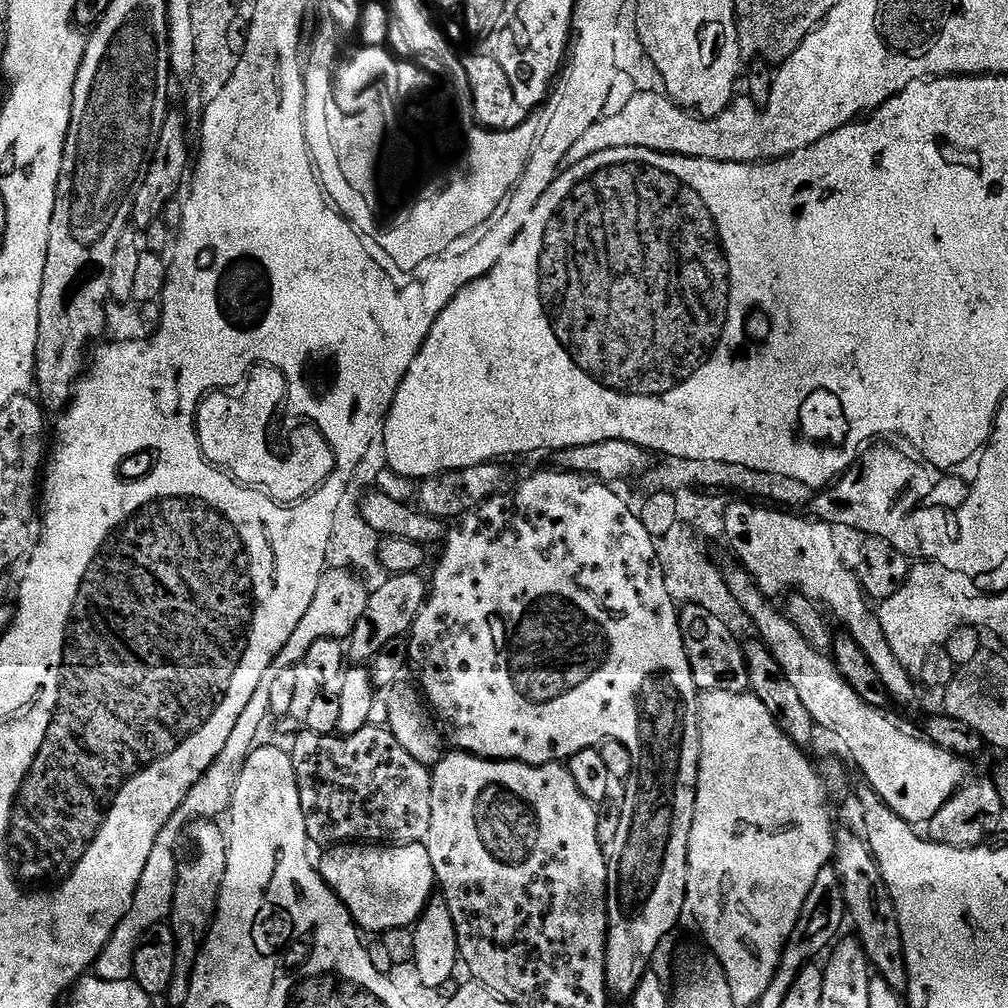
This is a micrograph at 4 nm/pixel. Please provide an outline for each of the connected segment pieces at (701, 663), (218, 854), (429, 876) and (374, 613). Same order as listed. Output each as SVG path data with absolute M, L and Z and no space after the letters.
M685 604L678 612L684 649L690 662L691 673L699 691L738 693L750 690L749 670L741 641L730 633L728 626L711 612L698 605Z
M206 818L191 832L190 836L198 841L195 846L184 844L178 848L178 856L181 861L194 860L186 866L177 865L176 889L172 899L172 911L170 923L172 933L176 939L176 965L174 966L174 978L172 985L168 987L167 995L172 996L176 1006L183 1005L188 997L188 987L192 981L192 971L196 969L196 960L200 957L200 950L204 947L208 933L216 919L216 907L220 901L222 882L226 878L228 869L228 836L219 828L217 821Z
M344 842L325 852L318 860L320 876L340 897L356 927L365 933L411 929L433 899L432 888L434 892L437 882L427 843L377 846L372 842Z
M413 570L391 575L386 578L388 579L386 582L369 593L365 612L348 640L349 646L346 646L346 654L349 661L351 658L351 663L369 663L387 642L411 631L413 622L424 608L430 591L427 579L425 577L423 579L420 574L419 571Z

